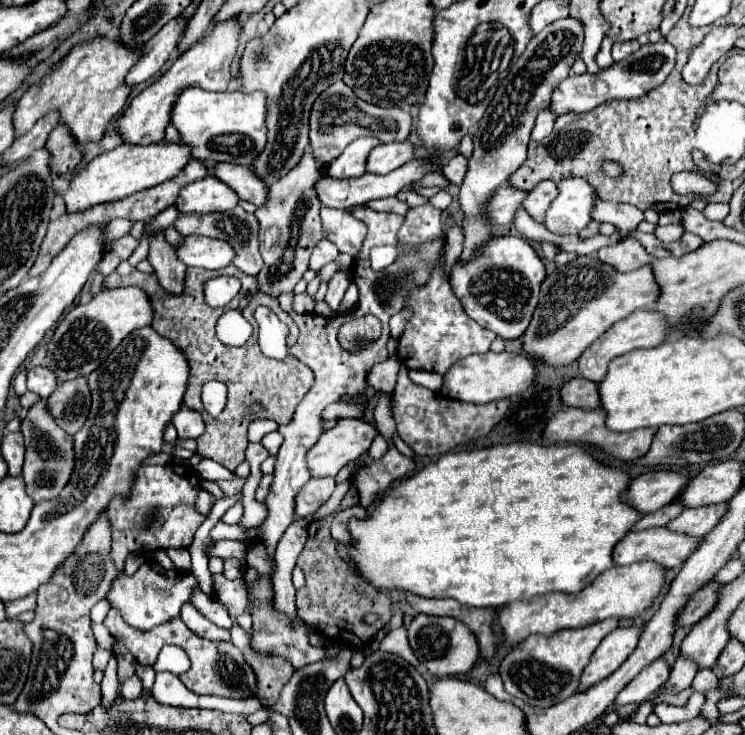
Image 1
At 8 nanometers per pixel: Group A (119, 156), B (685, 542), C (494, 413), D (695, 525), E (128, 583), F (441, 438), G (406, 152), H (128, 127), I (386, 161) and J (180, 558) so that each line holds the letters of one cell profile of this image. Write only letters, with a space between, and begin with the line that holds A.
A
B
C F
D
E
G I
H
J

